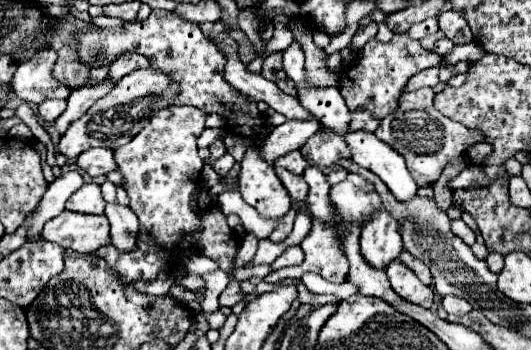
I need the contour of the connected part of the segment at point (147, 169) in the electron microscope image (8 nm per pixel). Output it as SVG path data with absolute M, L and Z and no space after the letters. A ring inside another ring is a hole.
M172 105L164 111L156 111L144 131L130 143L114 149L118 171L124 177L122 187L130 197L130 209L138 215L140 231L136 249L122 253L108 243L98 247L94 255L102 257L110 269L120 275L122 283L152 281L158 273L180 265L184 253L198 251L196 233L202 231L202 215L190 203L204 167L204 161L198 157L196 141L206 127L206 117L208 115L198 107ZM172 249L178 249L176 257L172 257Z

